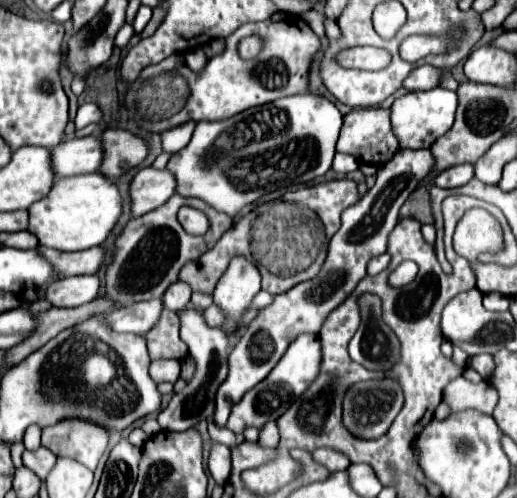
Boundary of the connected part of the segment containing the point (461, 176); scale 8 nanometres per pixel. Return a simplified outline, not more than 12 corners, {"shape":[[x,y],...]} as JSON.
{"shape":[[462,163],[436,175],[438,187],[460,187],[474,177],[474,165]]}

